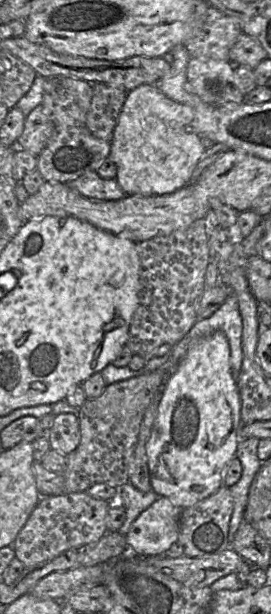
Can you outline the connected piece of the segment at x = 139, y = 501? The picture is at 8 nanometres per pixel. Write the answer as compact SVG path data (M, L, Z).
M130 482L117 487L117 491L121 494L122 507L126 512L125 521L117 532L125 536L137 517L160 498L160 496L152 489L148 492L141 492Z

